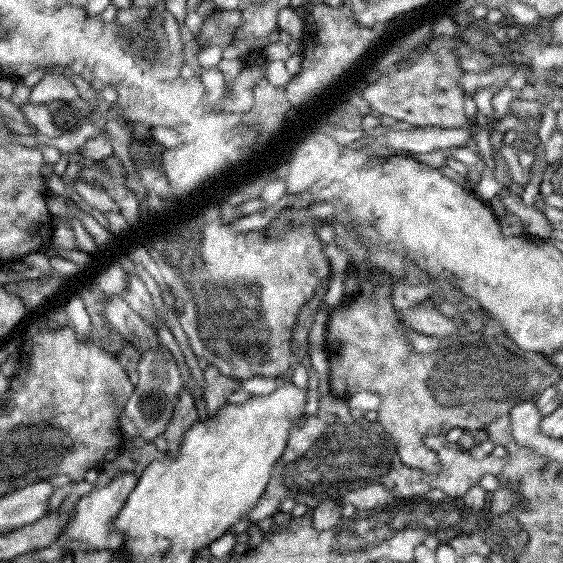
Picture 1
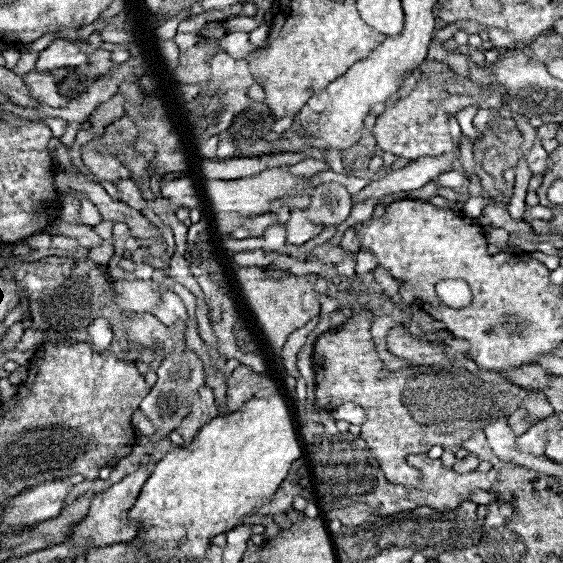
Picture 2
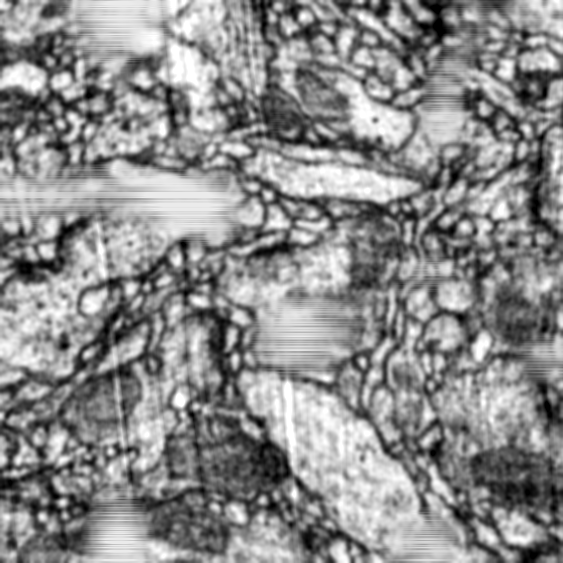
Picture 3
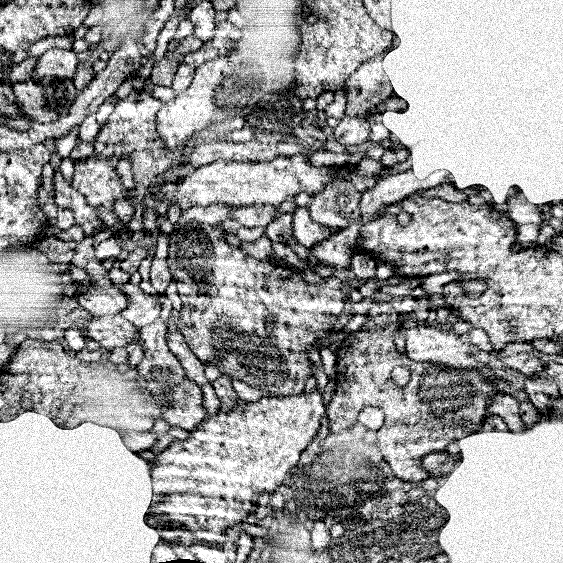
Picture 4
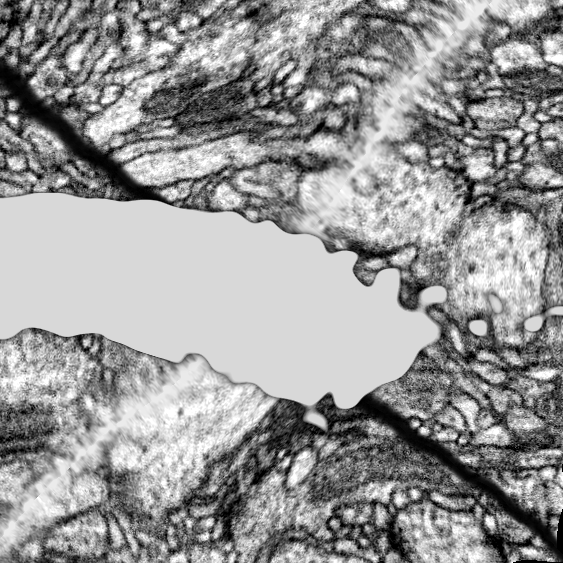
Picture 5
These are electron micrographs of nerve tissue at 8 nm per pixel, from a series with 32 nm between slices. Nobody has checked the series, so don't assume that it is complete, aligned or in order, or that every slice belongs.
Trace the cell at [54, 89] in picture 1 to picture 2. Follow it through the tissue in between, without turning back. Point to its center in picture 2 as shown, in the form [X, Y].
[61, 54]

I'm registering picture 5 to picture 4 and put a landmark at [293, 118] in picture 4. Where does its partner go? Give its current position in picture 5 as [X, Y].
[235, 105]

